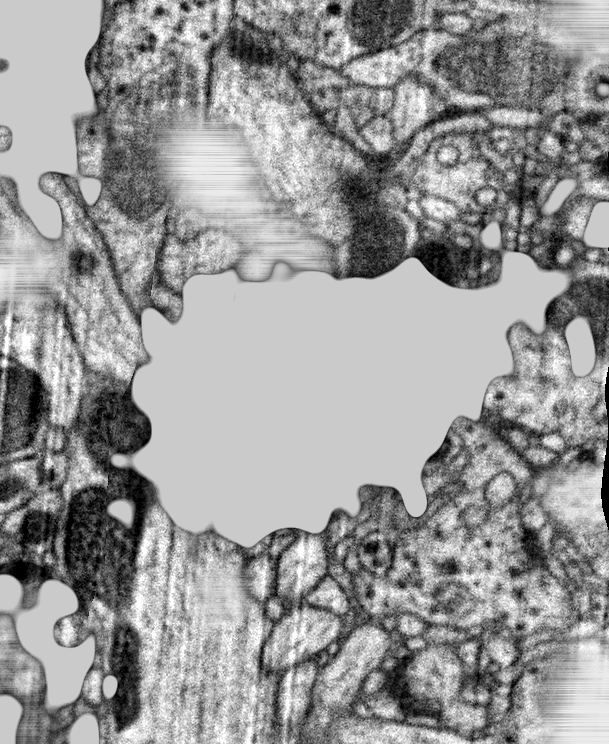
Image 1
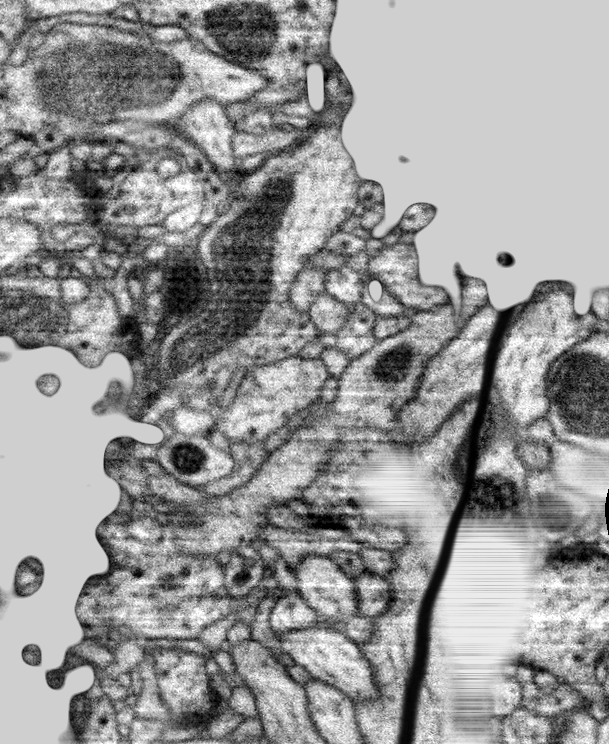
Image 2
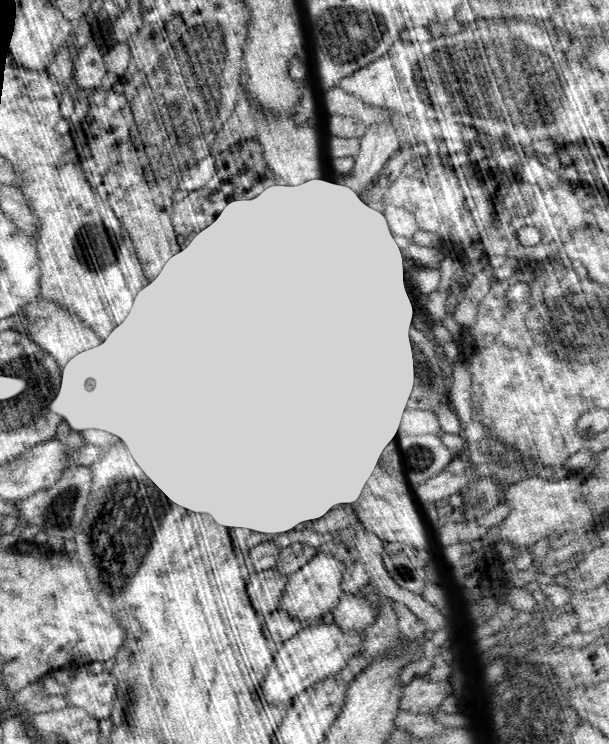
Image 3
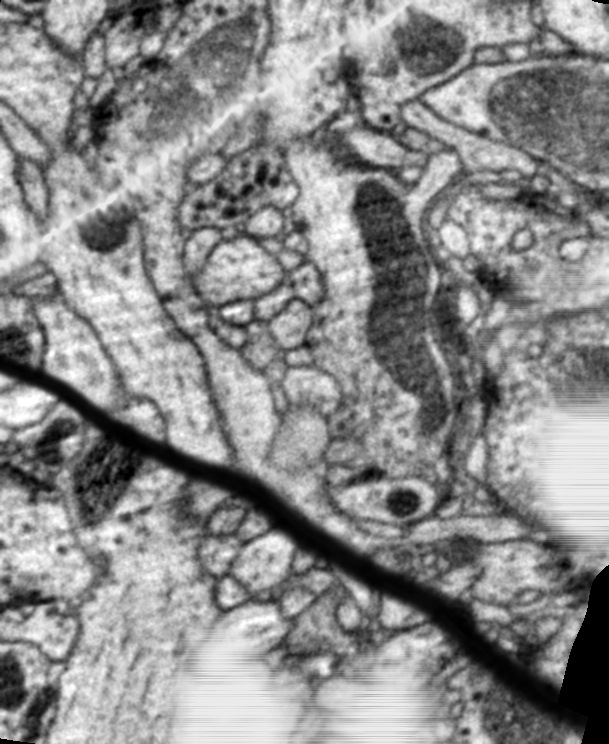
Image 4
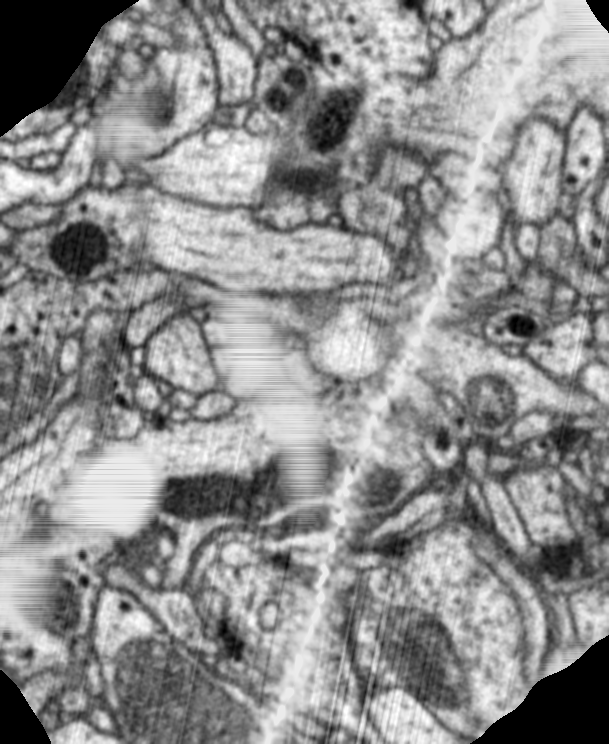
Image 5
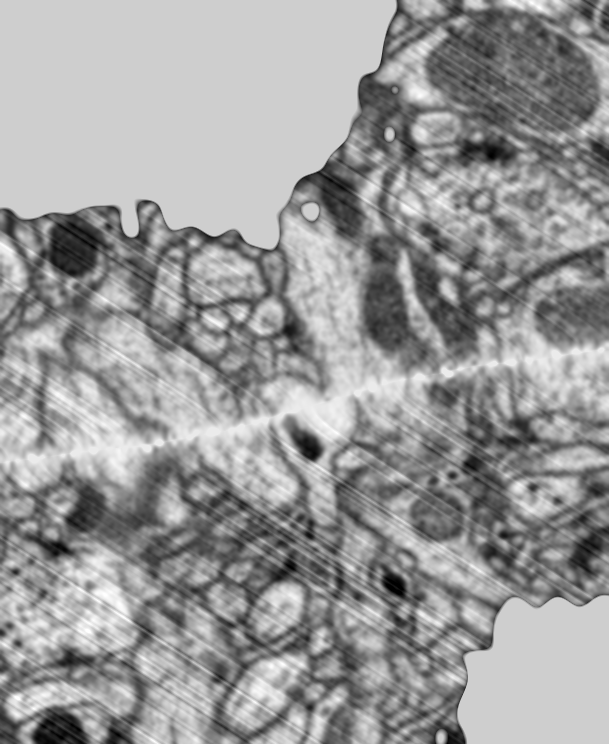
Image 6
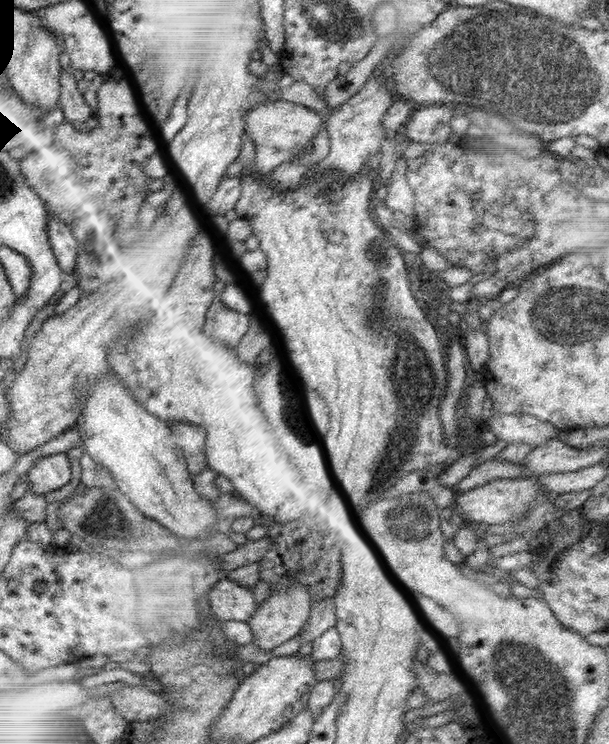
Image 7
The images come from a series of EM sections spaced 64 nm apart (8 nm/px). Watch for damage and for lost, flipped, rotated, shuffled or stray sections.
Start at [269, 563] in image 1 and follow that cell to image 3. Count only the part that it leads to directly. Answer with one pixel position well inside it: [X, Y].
[266, 587]

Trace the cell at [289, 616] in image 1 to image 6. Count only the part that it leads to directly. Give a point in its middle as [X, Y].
[269, 685]

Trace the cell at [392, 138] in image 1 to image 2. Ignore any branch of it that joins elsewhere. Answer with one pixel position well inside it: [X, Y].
[242, 144]

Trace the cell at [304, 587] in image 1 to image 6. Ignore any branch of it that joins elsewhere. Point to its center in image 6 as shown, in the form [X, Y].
[281, 607]

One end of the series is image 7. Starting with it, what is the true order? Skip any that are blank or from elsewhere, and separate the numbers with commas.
7, 6, 5, 4, 3, 2, 1

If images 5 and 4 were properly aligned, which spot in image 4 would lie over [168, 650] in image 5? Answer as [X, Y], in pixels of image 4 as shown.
[514, 131]

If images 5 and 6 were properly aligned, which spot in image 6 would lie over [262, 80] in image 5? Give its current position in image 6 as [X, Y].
[53, 493]

